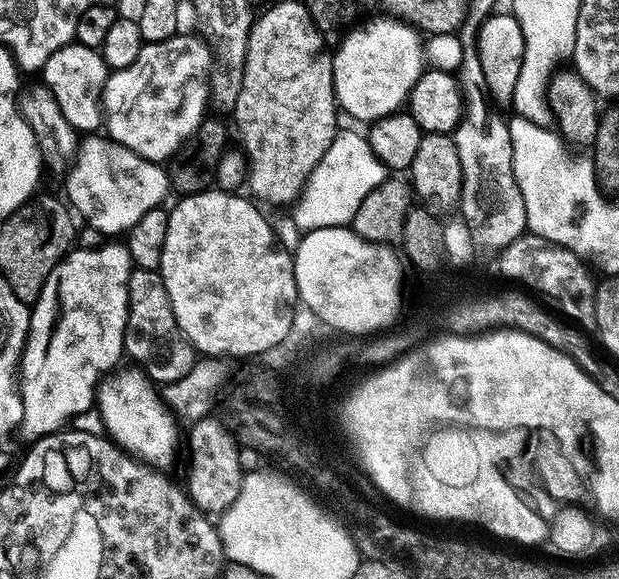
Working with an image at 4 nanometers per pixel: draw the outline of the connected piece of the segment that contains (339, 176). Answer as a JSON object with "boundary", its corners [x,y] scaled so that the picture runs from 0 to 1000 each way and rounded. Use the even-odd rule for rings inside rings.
{"boundary":[[[548,225],[546,235],[536,244],[536,250],[530,250],[523,271],[488,325],[494,351],[473,352],[478,385],[488,399],[565,389],[588,340],[625,309],[624,288],[607,271],[607,264],[601,264],[596,238],[590,231],[577,233],[572,226]]]}

